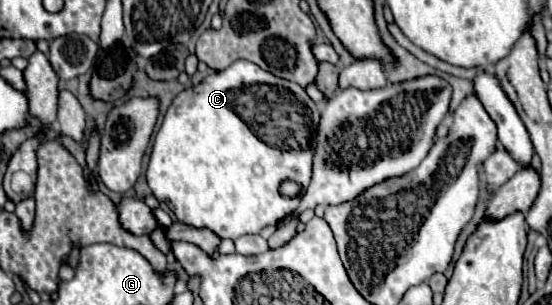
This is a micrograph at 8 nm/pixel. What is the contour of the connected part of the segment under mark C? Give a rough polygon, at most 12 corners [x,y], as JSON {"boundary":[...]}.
{"boundary":[[240,59],[188,87],[148,185],[220,239],[294,213],[314,103]]}

